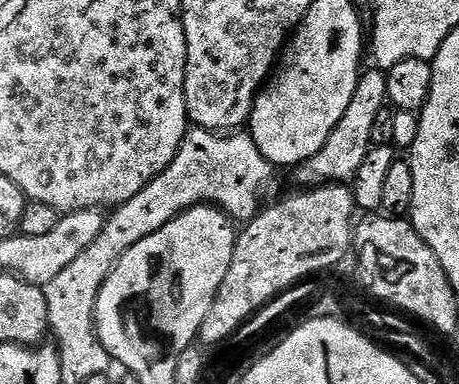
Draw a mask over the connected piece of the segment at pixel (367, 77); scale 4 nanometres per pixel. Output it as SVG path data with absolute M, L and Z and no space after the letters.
M378 68L364 69L359 75L359 83L353 92L353 100L349 100L349 108L345 108L345 116L333 128L329 140L309 160L294 167L293 174L300 182L300 187L314 188L332 184L347 184L356 177L358 169L373 147L371 137L375 134L375 125L379 122L379 113L383 105L388 105L387 76Z

